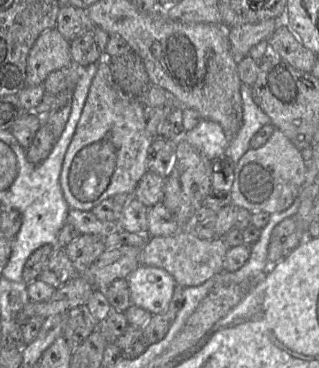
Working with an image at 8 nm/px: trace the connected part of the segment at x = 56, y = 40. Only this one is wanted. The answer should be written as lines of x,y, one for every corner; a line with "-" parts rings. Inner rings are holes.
56,28
45,30
28,54
27,87
43,84
50,73
71,64
70,42

